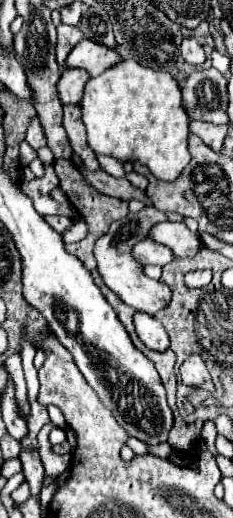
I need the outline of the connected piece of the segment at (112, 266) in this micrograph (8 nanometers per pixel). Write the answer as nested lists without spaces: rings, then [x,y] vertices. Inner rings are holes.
[[[143,207],[139,213],[129,213],[125,219],[119,219],[115,221],[109,231],[95,241],[95,259],[97,259],[97,269],[99,269],[99,275],[103,277],[103,283],[115,293],[119,295],[119,299],[123,303],[127,303],[129,307],[133,307],[135,311],[143,311],[143,313],[149,313],[149,315],[155,315],[157,311],[161,311],[169,299],[171,299],[171,291],[165,283],[161,281],[153,281],[149,279],[145,273],[143,273],[143,267],[141,263],[137,263],[133,257],[131,257],[131,247],[145,239],[151,231],[153,225],[161,223],[161,221],[181,221],[181,215],[177,213],[165,213],[165,211],[159,211],[159,209],[153,209],[153,207]]]

